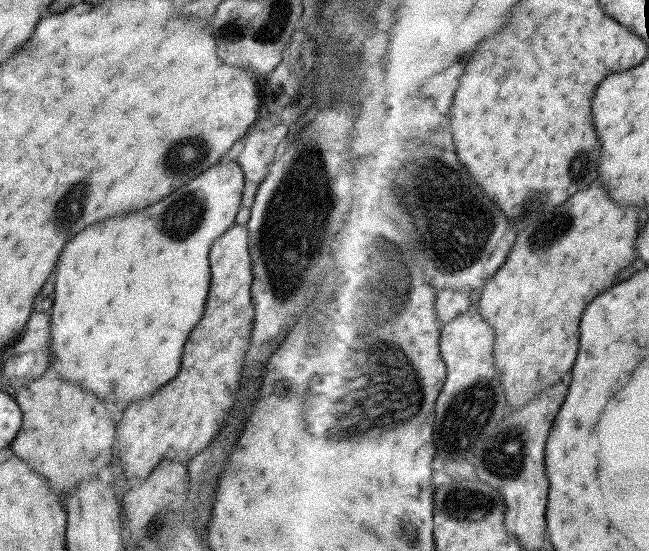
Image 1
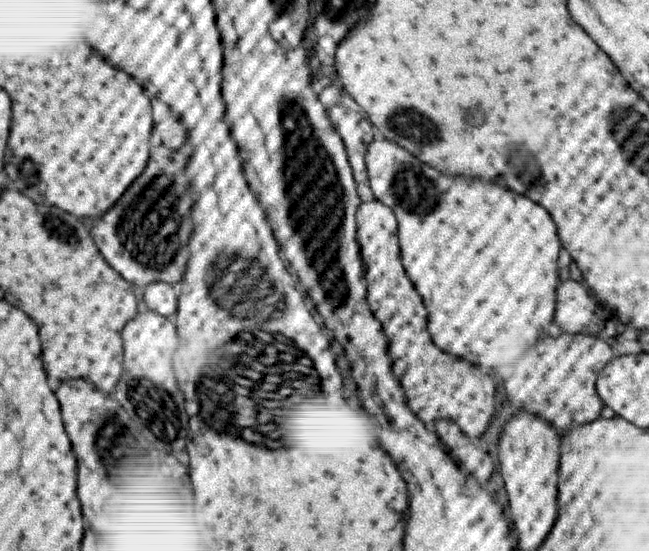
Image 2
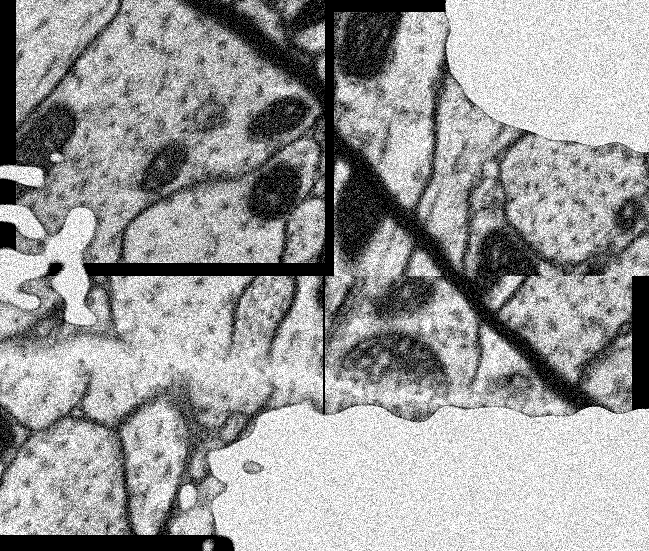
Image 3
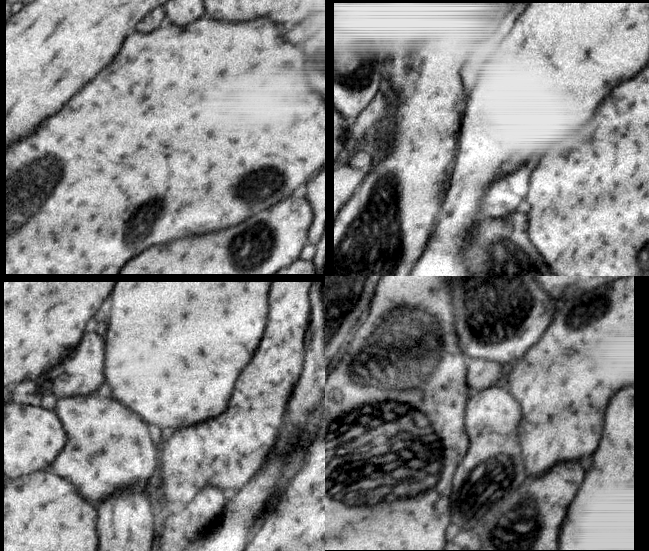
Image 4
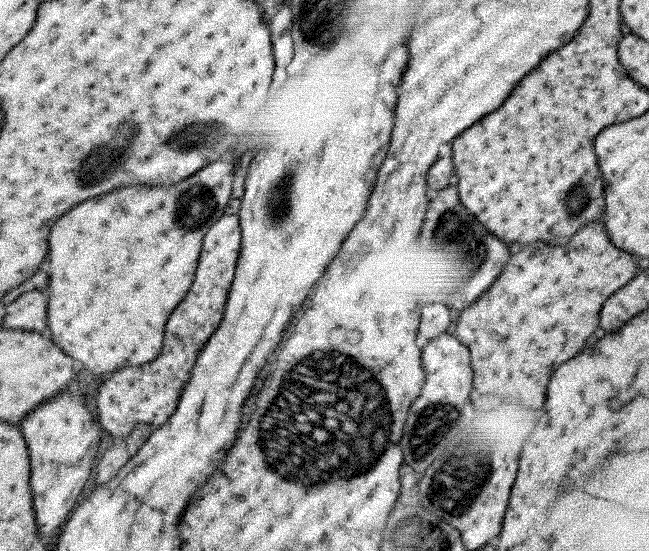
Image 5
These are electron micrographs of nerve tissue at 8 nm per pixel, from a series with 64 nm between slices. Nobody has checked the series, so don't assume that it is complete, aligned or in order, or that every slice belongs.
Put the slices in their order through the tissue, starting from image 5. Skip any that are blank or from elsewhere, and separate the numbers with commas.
5, 3, 2, 4, 1

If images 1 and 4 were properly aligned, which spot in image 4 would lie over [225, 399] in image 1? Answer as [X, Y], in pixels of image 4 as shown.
[269, 441]

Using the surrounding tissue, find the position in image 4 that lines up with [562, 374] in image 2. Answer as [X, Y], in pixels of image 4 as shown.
[100, 428]

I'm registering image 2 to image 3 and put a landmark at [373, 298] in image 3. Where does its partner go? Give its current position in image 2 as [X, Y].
[275, 293]

